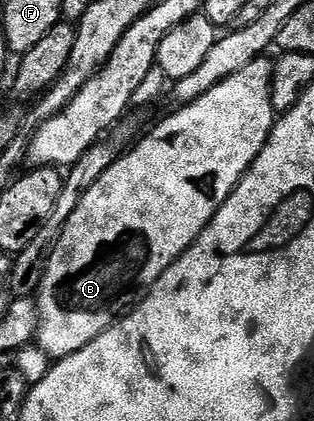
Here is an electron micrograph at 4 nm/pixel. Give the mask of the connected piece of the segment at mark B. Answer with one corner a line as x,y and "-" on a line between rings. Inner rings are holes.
265,55
258,56
252,62
248,62
248,66
244,66
244,70
236,70
236,74
232,74
232,78
224,78
224,82
220,82
220,86
212,86
212,90
208,90
208,94
204,94
204,98
196,98
190,104
175,107
176,110
171,116
164,117
146,137
143,135
133,147
118,157
118,161
112,166
108,166
108,170
104,170
104,174
100,174
100,178
96,178
96,182
92,182
92,190
88,190
88,194
84,194
84,198
80,198
80,206
76,206
76,210
72,210
72,218
68,218
60,238
54,244
52,258
48,258
48,270
44,270
44,278
36,293
38,305
36,344
47,353
51,361
62,360
68,354
76,354
76,350
88,346
88,342
92,342
97,336
104,334
122,317
128,315
150,293
150,288
160,278
160,274
164,274
164,270
168,270
168,266
172,266
172,262
176,262
176,258
180,258
180,254
184,254
192,246
192,242
196,242
196,238
206,229
210,219
218,213
220,206
240,183
242,175
252,166
252,162
260,154
260,150
264,150
276,119
270,94
274,60
266,59

